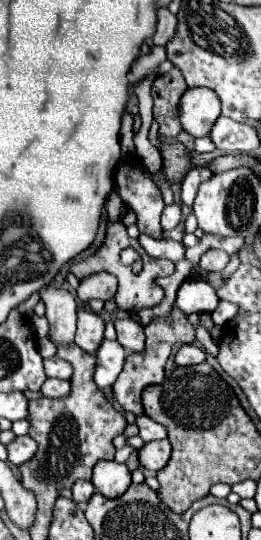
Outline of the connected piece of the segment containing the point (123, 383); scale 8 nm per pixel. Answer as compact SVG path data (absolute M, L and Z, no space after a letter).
M176 307L172 309L172 317L170 321L166 319L156 319L150 325L144 327L146 329L146 351L144 353L128 353L126 363L122 373L118 375L116 383L112 385L114 391L114 399L122 405L124 411L134 413L136 417L144 415L144 407L142 407L142 391L150 385L158 385L164 381L164 365L170 357L172 345L174 343L192 343L194 341L194 327L186 321L186 315L182 311L178 311Z

